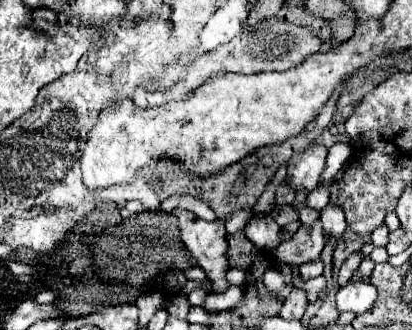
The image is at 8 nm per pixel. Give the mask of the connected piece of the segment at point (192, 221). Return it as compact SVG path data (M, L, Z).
M174 209L180 221L180 237L186 249L194 255L198 267L212 281L212 293L224 293L230 283L226 279L228 267L228 241L224 221L204 221L190 211Z

